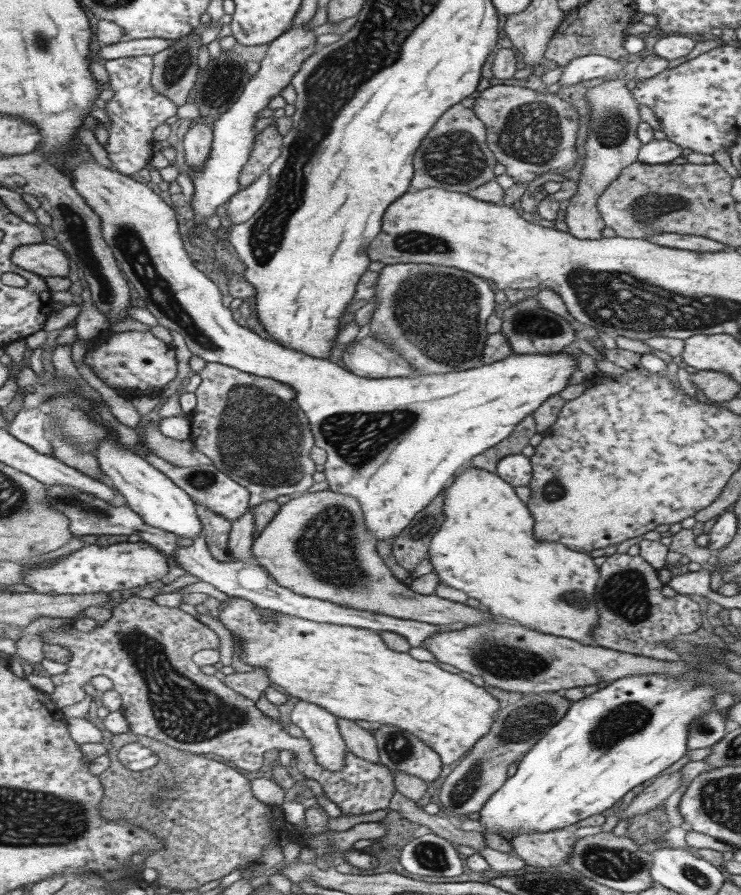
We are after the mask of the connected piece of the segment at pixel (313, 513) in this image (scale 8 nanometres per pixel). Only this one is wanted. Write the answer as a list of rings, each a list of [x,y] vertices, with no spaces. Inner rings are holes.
[[[327,489],[307,492],[280,506],[272,521],[255,536],[252,553],[254,562],[268,571],[279,586],[300,596],[445,627],[453,623],[468,627],[496,620],[483,607],[476,610],[435,594],[416,594],[392,574],[380,558],[376,544],[376,537],[366,529],[360,501]]]

